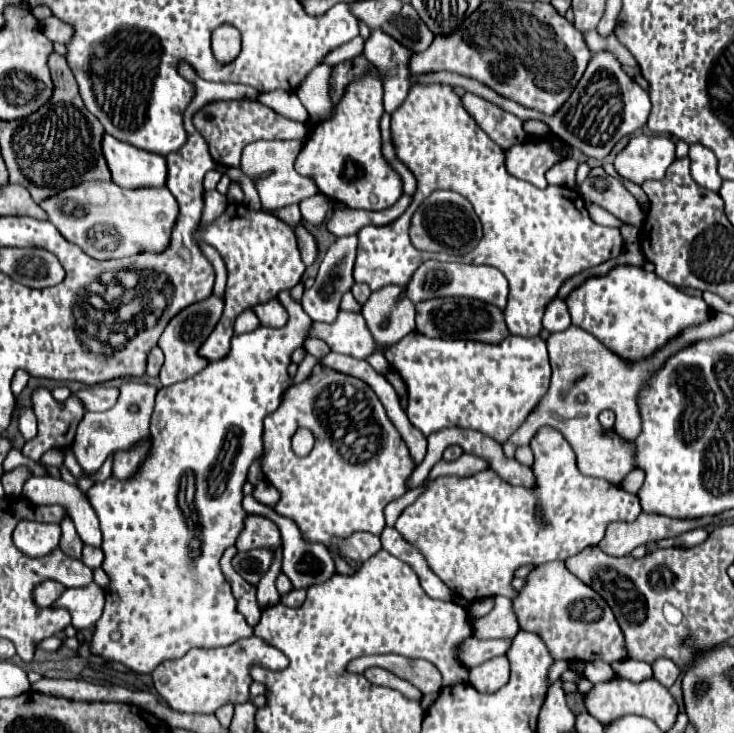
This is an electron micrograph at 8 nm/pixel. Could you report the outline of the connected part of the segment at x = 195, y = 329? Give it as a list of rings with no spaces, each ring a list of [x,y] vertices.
[[[212,294],[202,302],[186,306],[184,310],[180,310],[170,320],[170,324],[166,326],[166,330],[164,330],[164,334],[160,336],[160,342],[158,342],[158,346],[162,348],[162,352],[166,356],[166,362],[164,362],[159,373],[159,379],[163,387],[182,382],[182,380],[188,380],[194,374],[198,374],[202,368],[206,368],[208,360],[198,356],[198,348],[210,336],[214,326],[218,324],[218,320],[222,316],[222,308],[224,308],[224,300]]]

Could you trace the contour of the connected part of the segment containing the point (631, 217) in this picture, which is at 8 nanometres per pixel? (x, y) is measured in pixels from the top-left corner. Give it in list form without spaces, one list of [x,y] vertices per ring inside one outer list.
[[[600,166],[592,168],[586,180],[580,184],[580,194],[610,214],[614,214],[618,220],[624,224],[642,224],[644,222],[644,212],[638,206],[638,200],[626,190],[626,186],[606,174]]]

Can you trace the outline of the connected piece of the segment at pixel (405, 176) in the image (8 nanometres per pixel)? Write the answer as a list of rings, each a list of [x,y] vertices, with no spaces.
[[[396,158],[396,160],[388,160],[390,162],[390,166],[394,166],[396,170],[398,170],[398,176],[402,178],[402,190],[404,190],[404,194],[414,194],[414,190],[416,190],[416,180],[414,180],[414,174],[406,168],[406,166],[402,166],[402,162]]]

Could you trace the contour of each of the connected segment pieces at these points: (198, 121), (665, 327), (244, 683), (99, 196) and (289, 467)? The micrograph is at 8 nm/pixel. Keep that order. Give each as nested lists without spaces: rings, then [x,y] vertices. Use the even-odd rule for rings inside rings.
[[[218,100],[210,102],[204,108],[200,108],[194,118],[194,128],[202,134],[202,138],[208,144],[210,156],[216,164],[222,166],[240,166],[242,148],[256,140],[302,140],[306,136],[306,124],[284,118],[276,114],[272,108],[260,104],[258,100]]]
[[[618,266],[602,278],[588,278],[568,296],[566,304],[572,324],[594,334],[604,346],[628,360],[646,358],[688,328],[688,324],[700,324],[708,318],[708,306],[702,298],[688,296],[654,272],[644,272],[638,266]]]
[[[256,636],[244,638],[234,642],[232,646],[216,648],[216,650],[204,650],[194,648],[186,656],[178,660],[162,662],[154,672],[154,686],[160,692],[160,696],[168,702],[170,708],[178,712],[202,712],[202,714],[214,714],[220,706],[228,702],[246,702],[250,698],[250,666],[260,664],[270,670],[282,670],[288,666],[288,660],[282,656],[282,652],[274,650],[266,642],[262,642]]]
[[[80,182],[78,186],[62,190],[54,198],[40,202],[48,214],[48,220],[60,230],[60,234],[80,246],[88,256],[96,260],[126,258],[144,250],[162,252],[170,242],[172,226],[178,218],[178,202],[172,198],[168,188],[142,188],[126,190],[114,182]],[[72,204],[80,210],[64,212],[64,206]]]
[[[318,362],[312,368],[312,374],[308,376],[308,380],[288,386],[286,394],[282,394],[282,402],[278,410],[266,416],[264,438],[262,438],[264,454],[260,456],[264,480],[270,482],[280,492],[280,500],[274,506],[274,510],[280,516],[286,516],[292,522],[296,522],[306,542],[318,542],[330,548],[330,538],[348,538],[352,532],[380,534],[384,528],[384,506],[406,492],[406,480],[414,470],[414,462],[400,436],[382,434],[382,414],[386,414],[386,410],[366,382],[352,378],[348,374],[340,374]],[[298,426],[306,426],[316,436],[314,450],[304,458],[296,456],[290,448],[290,438],[294,436]],[[330,434],[332,438],[340,438],[340,448],[334,446],[334,440],[330,438]]]

